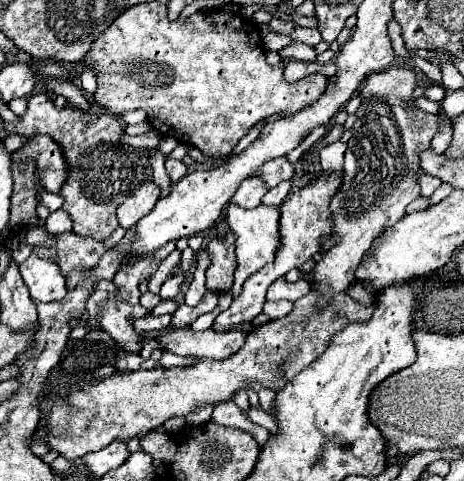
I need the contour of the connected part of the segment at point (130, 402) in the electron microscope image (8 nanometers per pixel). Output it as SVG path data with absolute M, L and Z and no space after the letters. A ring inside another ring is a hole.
M310 292L308 296L304 296L302 300L294 302L294 308L290 314L286 314L284 318L276 318L276 320L268 320L266 324L254 328L248 332L244 346L232 354L226 360L200 360L196 366L188 366L188 368L152 368L152 370L138 370L138 372L118 372L98 384L80 388L80 390L72 390L66 396L54 396L54 398L42 398L42 412L48 408L48 436L44 438L52 450L60 452L64 458L68 460L78 460L88 452L96 452L106 448L110 442L114 440L122 440L128 442L134 436L144 436L150 430L162 426L168 418L172 416L186 416L194 406L198 404L220 404L226 400L232 400L234 392L244 388L246 380L258 380L262 386L278 390L282 388L286 382L290 382L300 370L304 370L312 360L316 360L326 346L330 344L330 338L344 330L350 322L364 322L372 316L374 306L364 306L356 300L352 300L346 292L342 294L334 294L332 302L318 314L314 308L314 298L316 294ZM274 372L282 372L280 376L276 376Z

